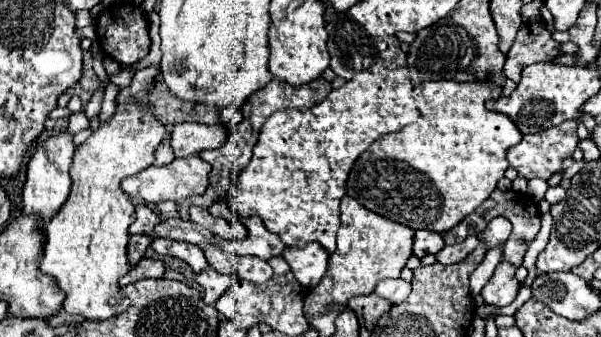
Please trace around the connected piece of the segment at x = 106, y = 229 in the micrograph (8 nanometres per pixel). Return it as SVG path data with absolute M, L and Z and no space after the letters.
M130 99L128 103L118 105L114 115L106 123L100 123L100 127L92 131L92 135L82 145L76 147L74 161L70 167L72 191L70 197L66 199L66 205L62 205L62 209L54 215L54 221L46 225L46 245L40 263L40 271L50 273L58 281L58 285L66 291L64 309L68 313L82 315L84 319L110 319L128 307L128 299L120 293L118 279L130 271L126 245L130 237L128 227L134 221L134 205L130 197L120 189L120 181L150 167L154 163L156 147L166 137L168 137L166 127L148 109L148 103Z

